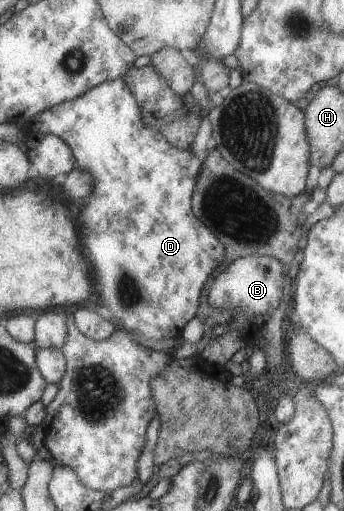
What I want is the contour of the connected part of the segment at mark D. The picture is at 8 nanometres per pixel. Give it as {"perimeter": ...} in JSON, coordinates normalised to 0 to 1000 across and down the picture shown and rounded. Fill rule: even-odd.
{"perimeter":[[[355,153],[288,162],[282,170],[262,172],[259,178],[247,178],[215,194],[163,204],[145,213],[116,219],[113,227],[102,227],[102,235],[96,235],[96,258],[119,262],[119,254],[142,254],[148,262],[163,262],[183,274],[203,290],[224,325],[262,337],[267,344],[270,387],[259,387],[247,395],[247,407],[230,411],[230,434],[241,446],[241,493],[253,493],[253,509],[265,509],[265,521],[273,528],[279,589],[299,595],[323,611],[323,628],[343,642],[451,665],[494,659],[520,665],[529,658],[526,646],[544,628],[567,620],[573,587],[578,587],[578,571],[584,571],[590,552],[602,548],[602,540],[619,536],[619,528],[651,503],[651,481],[637,474],[637,468],[616,454],[608,454],[602,442],[590,442],[555,415],[555,380],[561,380],[561,364],[567,364],[573,342],[584,333],[587,315],[561,299],[491,282],[462,256],[433,250],[410,239],[392,190]]]}

